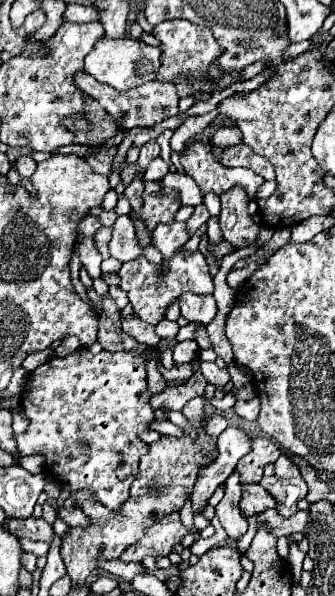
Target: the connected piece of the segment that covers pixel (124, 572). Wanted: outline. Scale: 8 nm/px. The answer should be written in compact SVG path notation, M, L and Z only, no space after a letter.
M101 560L99 568L111 572L117 578L125 578L125 580L133 580L137 574L143 574L147 568L143 566L143 562L123 562L123 560Z

